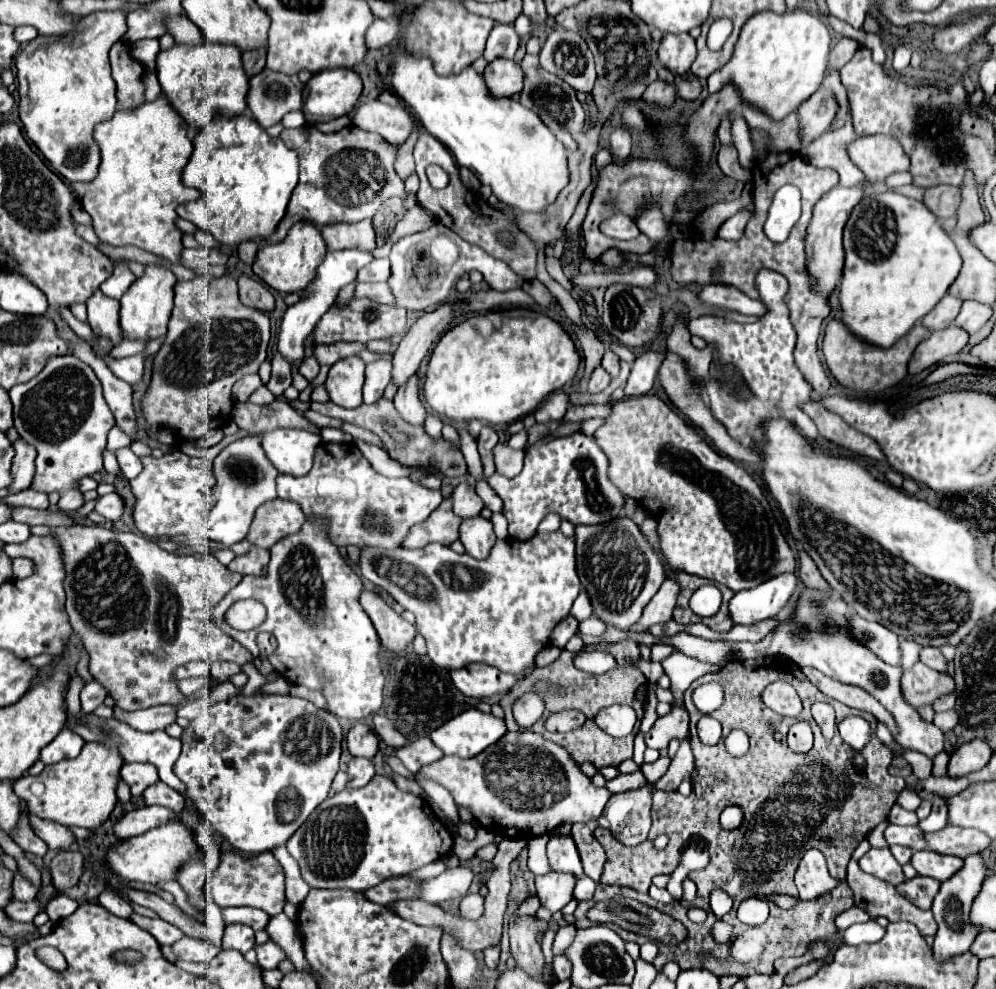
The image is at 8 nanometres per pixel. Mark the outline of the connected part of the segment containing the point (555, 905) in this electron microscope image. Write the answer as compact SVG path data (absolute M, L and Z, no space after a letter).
M550 872L546 876L536 876L534 884L540 904L552 914L556 914L572 900L576 880L574 876L562 876L562 872Z

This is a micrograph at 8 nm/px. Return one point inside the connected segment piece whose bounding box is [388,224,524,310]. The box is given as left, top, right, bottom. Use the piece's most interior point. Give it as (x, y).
(424, 270)

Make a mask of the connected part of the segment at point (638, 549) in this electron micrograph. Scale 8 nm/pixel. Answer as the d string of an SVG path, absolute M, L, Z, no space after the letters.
M630 518L594 528L576 528L576 570L594 606L594 616L620 630L628 630L630 624L638 622L644 606L666 580L658 554Z

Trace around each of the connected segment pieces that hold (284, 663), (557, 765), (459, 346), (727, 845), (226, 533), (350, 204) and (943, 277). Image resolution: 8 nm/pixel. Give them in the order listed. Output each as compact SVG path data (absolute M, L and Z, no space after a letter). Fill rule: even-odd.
M306 520L300 532L278 540L270 548L266 574L244 576L242 582L222 598L218 608L214 608L212 616L214 624L238 640L254 658L260 656L256 634L274 634L278 648L268 656L268 662L278 674L292 684L320 690L328 702L328 712L334 716L364 720L374 716L382 706L384 670L380 662L380 638L358 604L360 592L362 582L342 560L338 548L328 540L326 532L314 524L314 520ZM246 598L262 602L268 608L268 616L258 628L242 632L228 626L224 614L234 602ZM320 676L326 676L330 684L322 684Z
M530 730L522 732L508 732L498 740L498 744L492 744L486 748L486 752L478 754L474 760L458 760L456 756L444 756L434 764L428 764L418 772L420 778L434 780L442 784L454 798L458 808L468 808L484 828L498 836L508 838L534 838L542 834L550 834L564 822L590 822L600 818L602 808L606 806L606 800L610 798L610 792L604 788L596 788L590 784L590 778L586 778L580 768L570 760L570 754L554 744L542 738L540 734L534 734Z
M488 312L480 316L466 318L464 322L450 328L434 346L430 362L426 366L424 398L428 406L440 418L450 418L450 422L470 422L482 420L486 424L510 424L536 410L536 406L554 390L572 382L580 364L578 350L572 338L562 330L560 324L548 316L534 318L502 318L498 312Z
M754 660L754 662L732 662L728 664L726 668L722 668L720 672L712 672L712 674L706 674L698 680L692 682L692 686L684 692L684 704L686 704L686 710L690 714L690 742L692 742L692 750L694 750L694 756L696 756L696 772L692 776L692 794L690 796L682 796L678 792L668 792L668 790L656 790L652 794L652 828L650 828L650 834L648 834L648 840L644 844L638 844L638 846L624 846L620 844L610 830L604 830L602 826L596 828L594 836L596 840L604 846L606 854L608 854L608 860L604 864L604 874L602 874L602 884L598 884L595 894L588 902L578 902L578 906L574 912L576 928L588 928L595 923L590 921L586 914L592 906L598 902L598 900L612 900L612 898L630 898L630 890L636 890L640 894L648 894L648 884L652 882L652 878L656 874L664 874L664 872L670 872L670 870L676 870L678 864L680 864L680 856L682 856L682 848L692 842L692 840L704 840L706 846L708 846L708 854L710 854L710 862L704 870L694 870L690 872L690 880L696 882L698 886L698 898L692 902L692 906L696 908L704 908L708 912L708 918L704 924L694 924L690 922L687 916L688 908L690 904L684 904L684 902L674 902L674 904L660 904L660 902L654 902L652 898L648 896L636 896L640 902L652 906L652 908L658 908L660 912L672 916L674 920L682 922L686 928L688 928L688 940L682 940L674 946L670 944L660 944L655 942L658 946L658 954L654 958L652 964L656 966L656 970L660 970L666 962L676 962L682 970L688 970L688 968L706 968L710 972L718 972L718 966L720 966L720 958L726 958L726 948L724 946L718 946L714 944L712 940L712 934L710 934L710 928L712 924L716 922L710 906L708 906L708 896L710 896L710 890L714 886L722 886L728 890L728 894L732 896L734 900L734 906L730 910L730 914L724 916L724 920L728 924L732 924L736 928L736 932L742 932L744 930L744 924L740 924L736 920L736 908L740 906L742 900L746 900L748 896L758 896L758 898L766 898L770 894L790 894L794 896L796 894L796 886L794 886L794 872L796 872L796 864L800 862L800 858L804 856L806 850L810 848L820 848L822 854L826 854L826 862L828 862L828 870L830 870L830 876L836 878L842 886L842 896L820 896L816 900L802 900L798 902L794 908L790 910L780 910L774 902L770 902L770 918L772 918L772 930L774 930L774 936L776 940L780 940L780 956L800 956L800 954L806 954L810 950L810 946L818 940L824 940L828 944L832 944L834 948L840 944L838 936L840 936L840 930L836 928L836 916L848 908L854 906L854 898L852 898L852 892L850 892L850 886L846 884L846 866L850 862L850 856L854 852L854 848L864 840L864 836L876 828L880 822L888 820L888 814L890 814L890 808L896 804L896 798L898 794L904 790L904 778L896 778L896 776L890 776L888 774L888 768L890 768L890 762L894 758L894 752L882 744L882 740L876 736L876 740L870 740L862 750L854 750L852 746L848 746L846 742L842 742L842 738L836 734L832 740L826 740L818 728L818 724L814 722L812 714L810 714L810 706L814 702L828 702L830 706L834 706L836 710L836 722L840 722L844 716L848 714L858 714L858 716L864 716L870 724L876 722L876 718L868 712L860 712L860 710L852 710L828 696L824 696L802 672L794 672L794 666L792 666L792 672L786 672L786 666L782 666L780 662L774 664L774 662L762 662L762 660ZM776 680L784 680L788 684L792 684L794 688L800 688L802 690L802 696L804 696L804 718L806 722L812 724L812 730L814 730L814 746L810 752L806 754L798 754L798 752L792 752L786 744L786 740L774 740L772 736L772 726L774 726L774 712L768 710L762 702L762 690L770 684L770 682L776 682ZM708 682L718 682L722 688L724 688L724 706L720 706L718 710L712 712L712 716L716 716L720 722L722 722L722 740L714 746L708 746L704 744L698 734L696 734L696 722L702 718L702 712L694 706L692 702L692 692L702 686L702 684L708 684ZM734 728L740 728L744 730L748 736L750 736L750 750L736 758L736 756L730 756L728 750L726 750L726 736L730 734L730 730ZM860 754L864 758L864 766L862 768L856 768L852 764L852 758ZM730 804L736 804L736 806L742 806L744 810L744 824L732 832L724 832L718 828L718 814L730 806ZM660 834L668 834L670 842L664 850L658 850L654 848L654 840L656 836ZM832 836L832 844L826 844L824 838ZM790 930L790 944L782 944L786 938L784 938L784 932ZM700 954L710 954L710 960L702 960Z
M246 436L234 440L216 456L214 476L216 476L214 506L208 514L208 520L202 526L202 532L208 540L224 544L228 548L230 544L236 544L238 540L246 538L256 508L268 500L278 498L276 494L278 470L270 464L270 460L266 460L266 454L262 452L260 446L260 436Z
M314 126L302 130L286 130L288 146L300 152L300 182L290 198L288 210L274 234L264 242L282 242L292 224L312 220L318 228L338 222L360 222L372 218L376 210L392 196L404 198L404 180L396 174L394 162L398 146L386 142L382 136L348 126L334 134L322 134ZM372 152L372 162L366 156Z
M898 192L864 196L844 226L846 264L840 284L844 324L864 340L888 348L926 316L956 280L962 258L924 202Z

